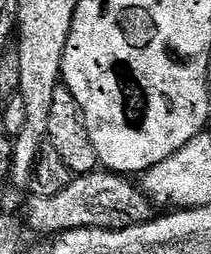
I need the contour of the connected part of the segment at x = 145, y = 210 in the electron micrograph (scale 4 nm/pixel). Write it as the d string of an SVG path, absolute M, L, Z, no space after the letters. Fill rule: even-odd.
M85 172L74 178L77 179L73 183L70 181L56 192L46 193L49 194L46 198L33 198L26 204L23 218L28 229L30 226L37 234L56 236L67 230L126 230L153 221L154 203L132 177L112 172Z

